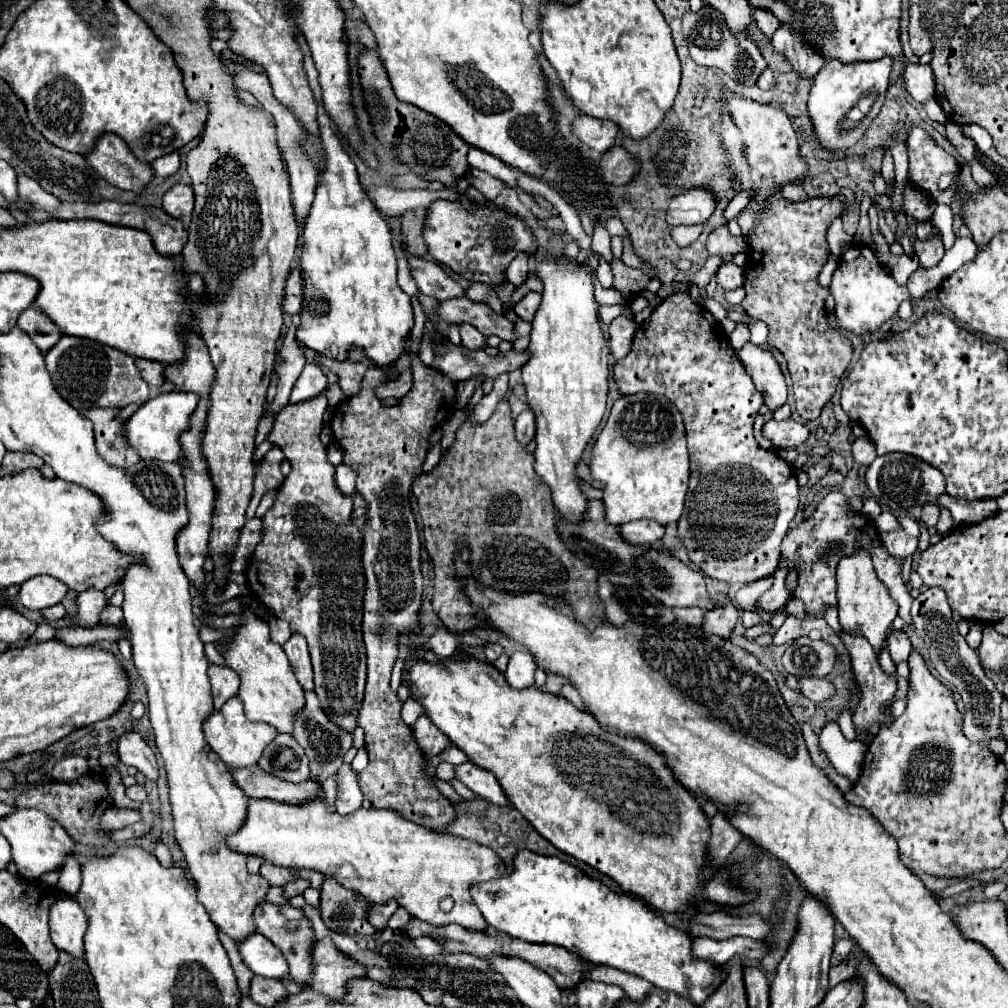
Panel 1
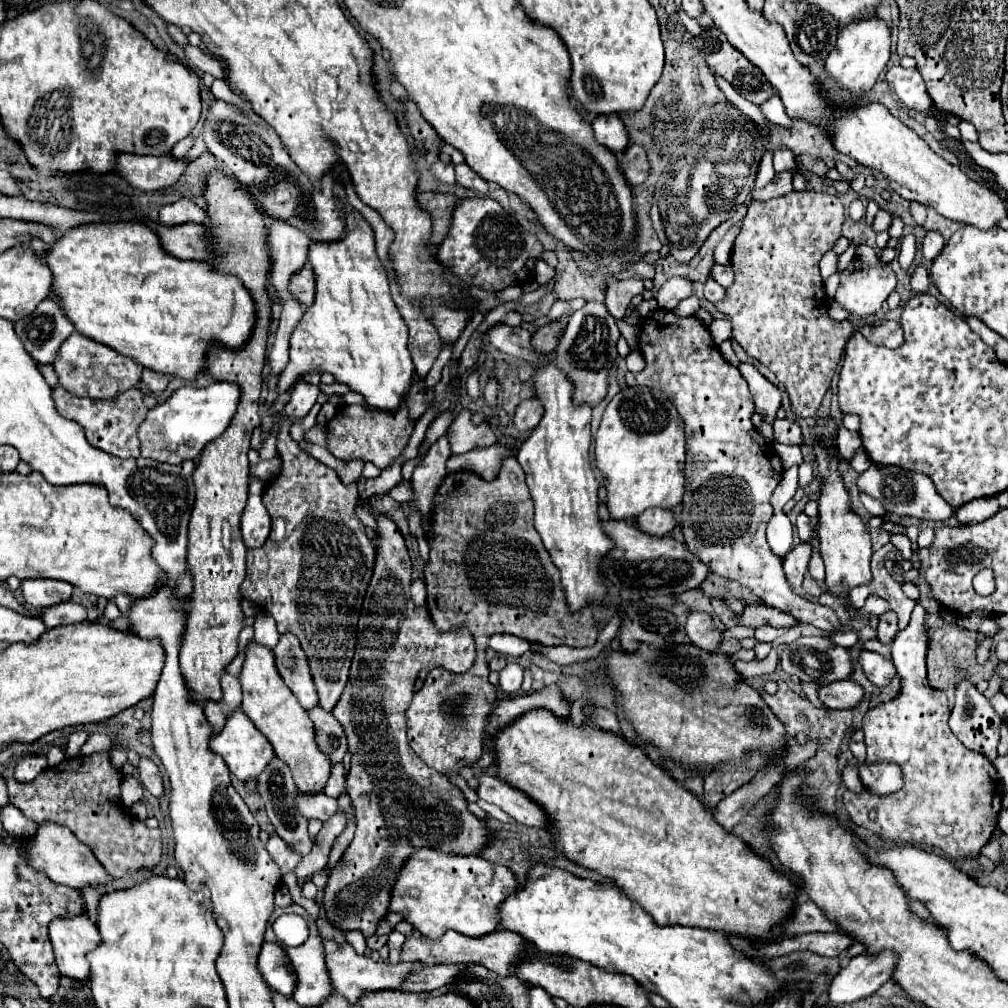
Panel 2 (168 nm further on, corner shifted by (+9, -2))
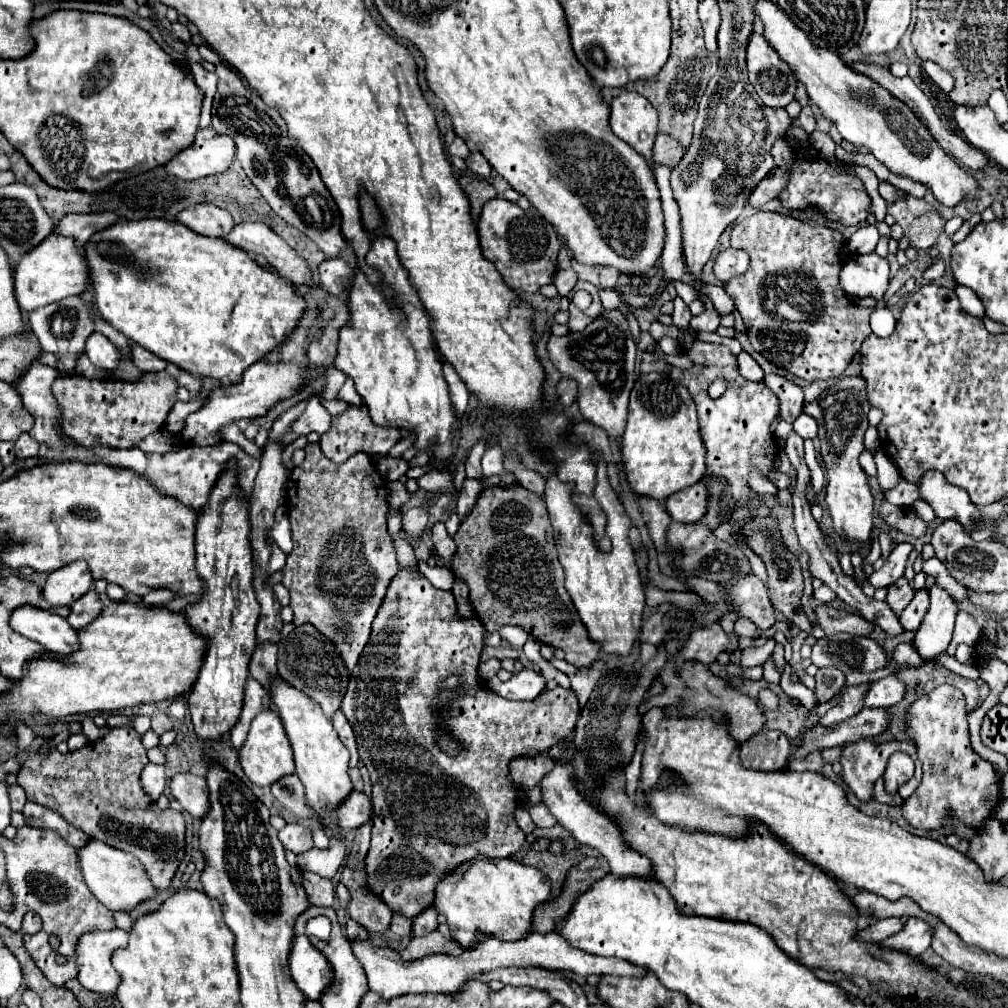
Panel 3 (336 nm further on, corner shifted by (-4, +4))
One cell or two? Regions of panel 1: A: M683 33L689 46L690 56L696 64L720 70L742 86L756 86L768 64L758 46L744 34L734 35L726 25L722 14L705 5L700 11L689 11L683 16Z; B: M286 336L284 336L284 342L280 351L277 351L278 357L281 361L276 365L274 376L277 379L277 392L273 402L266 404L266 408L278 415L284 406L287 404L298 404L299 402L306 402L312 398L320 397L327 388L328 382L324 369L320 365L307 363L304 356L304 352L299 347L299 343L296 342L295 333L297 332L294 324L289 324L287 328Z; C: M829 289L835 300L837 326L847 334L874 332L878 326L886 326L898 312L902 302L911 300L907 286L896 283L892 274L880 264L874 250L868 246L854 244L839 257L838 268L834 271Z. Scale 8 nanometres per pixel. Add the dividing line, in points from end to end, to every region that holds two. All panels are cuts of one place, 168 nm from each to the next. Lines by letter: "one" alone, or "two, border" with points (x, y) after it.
A: one
B: two, border (306, 362), (291, 387), (288, 398), (289, 402)
C: one

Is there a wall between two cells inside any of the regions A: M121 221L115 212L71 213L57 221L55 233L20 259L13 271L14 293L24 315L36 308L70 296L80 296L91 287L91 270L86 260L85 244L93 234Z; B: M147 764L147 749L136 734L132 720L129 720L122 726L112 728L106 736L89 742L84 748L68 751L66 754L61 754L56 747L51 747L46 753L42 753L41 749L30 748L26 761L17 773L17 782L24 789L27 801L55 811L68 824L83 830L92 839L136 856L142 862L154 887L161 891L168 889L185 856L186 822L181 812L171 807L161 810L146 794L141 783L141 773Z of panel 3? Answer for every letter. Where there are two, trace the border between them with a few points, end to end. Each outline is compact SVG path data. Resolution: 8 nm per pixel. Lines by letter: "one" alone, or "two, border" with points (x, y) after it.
A: two, border (54, 233), (69, 234), (79, 245), (84, 247)
B: one

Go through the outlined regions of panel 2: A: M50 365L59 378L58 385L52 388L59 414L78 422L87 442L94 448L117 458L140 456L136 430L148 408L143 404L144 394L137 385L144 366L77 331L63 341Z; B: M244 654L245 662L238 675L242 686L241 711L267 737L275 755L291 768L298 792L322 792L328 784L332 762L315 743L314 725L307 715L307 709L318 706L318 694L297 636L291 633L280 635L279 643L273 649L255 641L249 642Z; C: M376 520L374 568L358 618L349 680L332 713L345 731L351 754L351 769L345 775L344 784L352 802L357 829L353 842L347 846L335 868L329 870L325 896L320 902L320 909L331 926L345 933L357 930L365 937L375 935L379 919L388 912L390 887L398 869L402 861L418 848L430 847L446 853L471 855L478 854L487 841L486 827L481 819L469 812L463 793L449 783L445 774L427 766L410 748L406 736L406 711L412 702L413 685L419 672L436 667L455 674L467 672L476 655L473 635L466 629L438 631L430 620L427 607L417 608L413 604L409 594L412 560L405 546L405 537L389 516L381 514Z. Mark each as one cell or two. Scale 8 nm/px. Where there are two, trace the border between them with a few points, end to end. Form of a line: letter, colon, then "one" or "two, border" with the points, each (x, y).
A: two, border (57, 385), (72, 395), (97, 399), (114, 398), (133, 387), (137, 388)
B: two, border (272, 649), (274, 664), (281, 679), (298, 702), (306, 709)
C: one

